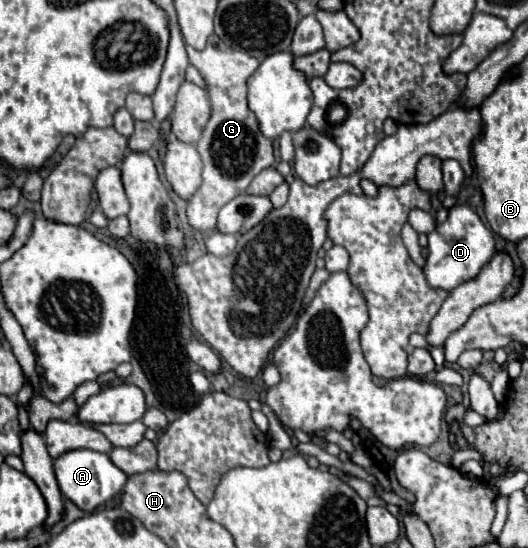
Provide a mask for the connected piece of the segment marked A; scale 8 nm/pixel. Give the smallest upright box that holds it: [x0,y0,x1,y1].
[54,450,128,512]

